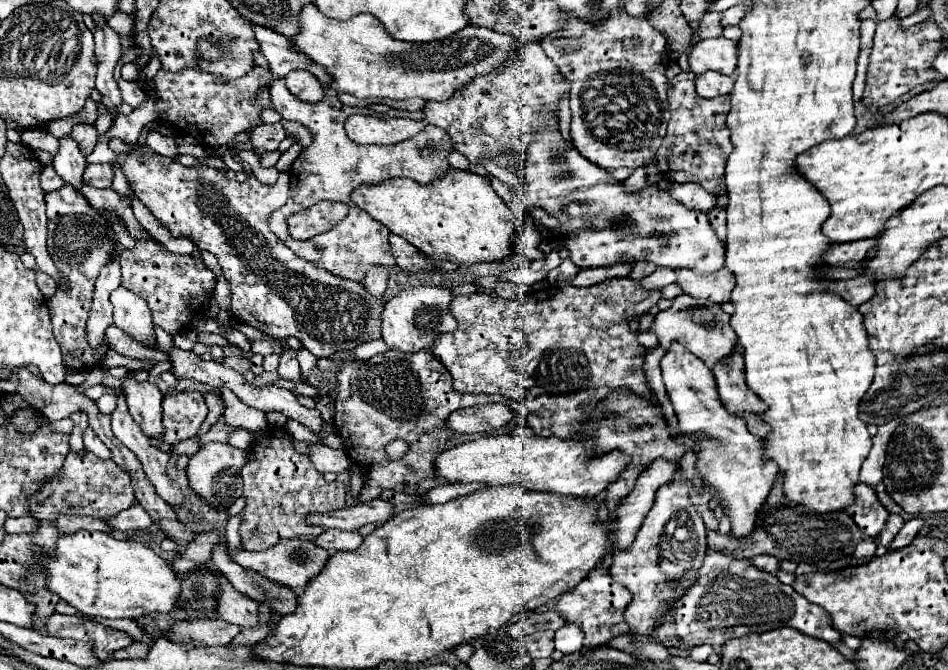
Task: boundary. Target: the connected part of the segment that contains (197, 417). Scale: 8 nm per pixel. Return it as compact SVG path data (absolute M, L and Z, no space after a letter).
M181 392L163 398L165 434L161 440L175 444L193 438L199 432L205 414L205 398L199 392Z

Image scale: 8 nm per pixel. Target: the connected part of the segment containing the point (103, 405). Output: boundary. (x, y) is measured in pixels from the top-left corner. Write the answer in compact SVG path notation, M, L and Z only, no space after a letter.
M107 386L105 394L96 401L96 404L99 406L101 413L111 414L115 410L115 406L117 406L117 392L115 392L115 388Z

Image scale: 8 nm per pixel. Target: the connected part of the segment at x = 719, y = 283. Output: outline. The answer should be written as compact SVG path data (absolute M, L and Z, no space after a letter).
M675 268L673 272L677 276L675 284L693 298L721 304L729 300L729 292L733 290L733 274L727 268L707 274L699 274L689 268Z

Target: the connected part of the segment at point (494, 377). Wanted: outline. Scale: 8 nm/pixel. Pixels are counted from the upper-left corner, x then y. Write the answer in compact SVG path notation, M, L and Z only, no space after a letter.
M615 278L615 280L605 280L587 288L577 288L573 284L563 284L563 286L549 286L545 288L545 298L543 300L503 300L503 298L491 298L487 294L469 294L469 296L455 296L451 302L451 312L457 318L459 328L455 332L449 332L445 336L437 338L437 344L433 344L433 354L437 360L441 360L445 364L445 368L451 372L453 376L453 390L459 394L501 394L505 398L513 398L521 404L525 404L525 408L529 410L527 422L533 428L535 436L555 436L555 438L573 438L573 434L579 430L581 422L585 422L591 414L591 410L595 408L595 404L599 400L603 400L609 392L621 388L621 386L629 386L631 392L639 394L639 396L647 396L651 400L655 400L651 388L647 386L645 374L643 374L643 358L645 358L645 348L637 342L637 334L633 330L629 330L629 320L635 316L643 316L649 312L649 308L653 304L657 304L659 300L659 290L643 290L641 286L637 286L633 280L629 278Z

